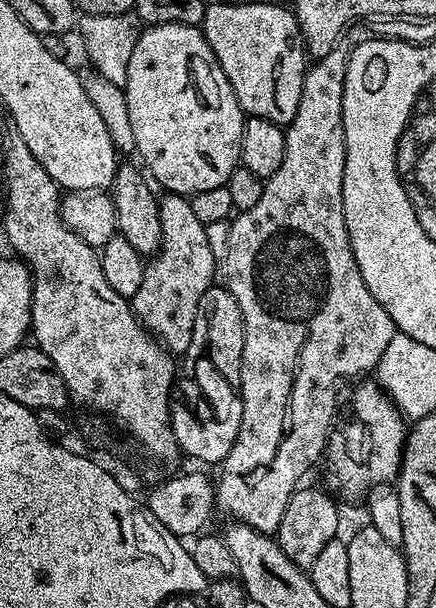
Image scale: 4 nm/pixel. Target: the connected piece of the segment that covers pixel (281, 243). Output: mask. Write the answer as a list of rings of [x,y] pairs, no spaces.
[[[337,48],[337,49],[335,49],[335,50],[331,50],[331,52],[329,52],[329,53],[328,53],[328,54],[327,54],[327,55],[326,55],[326,56],[322,56],[322,57],[321,57],[321,58],[318,58],[318,59],[315,59],[315,61],[313,61],[313,62],[312,62],[312,63],[311,63],[311,65],[309,65],[309,66],[308,66],[308,67],[307,67],[307,69],[305,69],[305,72],[304,72],[304,79],[303,79],[303,80],[302,80],[302,100],[298,100],[298,112],[294,112],[294,120],[293,120],[293,121],[292,121],[292,122],[291,122],[291,123],[290,123],[290,124],[289,124],[289,126],[288,126],[288,127],[286,127],[286,129],[285,129],[285,132],[284,132],[284,139],[285,139],[285,140],[286,140],[286,156],[285,156],[285,157],[284,157],[284,159],[283,159],[283,160],[282,160],[282,168],[278,168],[278,172],[274,172],[274,176],[270,176],[270,177],[269,177],[269,178],[267,178],[267,179],[266,179],[266,181],[265,181],[265,183],[264,183],[264,191],[263,191],[263,192],[262,192],[262,196],[261,196],[261,197],[260,197],[260,198],[259,198],[259,200],[258,200],[258,204],[254,204],[254,208],[250,208],[250,209],[249,209],[249,210],[241,210],[241,211],[239,211],[239,213],[237,213],[237,214],[236,214],[236,215],[235,215],[235,217],[233,217],[233,218],[232,218],[232,219],[231,219],[231,222],[230,222],[230,228],[229,228],[229,240],[228,240],[228,241],[227,241],[227,243],[226,243],[226,256],[225,256],[225,258],[224,258],[224,260],[223,260],[223,261],[222,261],[222,278],[223,278],[223,274],[224,274],[224,279],[222,279],[222,282],[223,282],[223,285],[224,285],[224,286],[225,286],[225,287],[227,287],[227,288],[228,288],[228,290],[229,290],[229,291],[230,291],[230,292],[231,292],[231,293],[232,293],[232,294],[233,294],[233,296],[234,296],[234,300],[236,300],[236,301],[237,301],[237,302],[238,302],[238,308],[240,308],[240,309],[241,309],[241,318],[242,318],[242,320],[243,320],[243,321],[244,321],[244,336],[245,336],[245,342],[244,342],[244,343],[243,343],[243,344],[242,344],[242,356],[241,356],[241,382],[240,382],[240,384],[239,384],[239,387],[238,387],[238,397],[239,397],[239,411],[238,411],[238,421],[239,421],[239,420],[240,420],[240,427],[238,427],[238,426],[236,426],[236,427],[235,427],[235,430],[234,430],[234,431],[235,431],[235,433],[236,433],[236,439],[234,439],[234,440],[233,440],[233,446],[232,446],[232,447],[231,447],[231,448],[230,448],[230,452],[229,452],[229,453],[228,453],[228,455],[226,455],[226,457],[224,457],[224,460],[223,460],[223,463],[222,463],[222,465],[221,465],[221,466],[220,466],[220,467],[219,467],[219,470],[220,470],[220,469],[221,469],[221,470],[220,470],[220,482],[219,482],[219,478],[218,478],[218,481],[217,481],[217,482],[216,482],[216,483],[215,483],[215,487],[216,487],[216,506],[217,506],[217,507],[219,507],[219,509],[221,509],[221,508],[222,508],[222,509],[224,509],[224,510],[225,510],[225,512],[226,512],[226,513],[228,513],[228,514],[232,514],[232,515],[228,515],[228,516],[231,516],[231,517],[232,517],[232,518],[233,518],[233,519],[235,519],[235,521],[238,521],[238,522],[245,522],[245,523],[246,523],[246,525],[247,525],[247,526],[252,526],[252,527],[254,527],[254,528],[255,528],[255,529],[256,529],[256,530],[257,530],[257,531],[258,531],[258,532],[262,532],[262,533],[263,533],[263,534],[270,534],[270,535],[275,535],[275,533],[276,533],[276,529],[277,529],[277,528],[278,528],[278,524],[282,524],[282,512],[286,512],[286,504],[287,504],[287,503],[288,503],[288,501],[289,501],[289,500],[290,500],[290,496],[291,496],[291,495],[292,495],[292,493],[294,493],[294,492],[295,492],[295,490],[296,490],[296,489],[298,489],[298,483],[299,483],[299,482],[300,482],[300,481],[301,481],[301,479],[300,479],[300,480],[299,480],[299,478],[300,478],[300,477],[302,477],[302,476],[303,476],[303,474],[304,474],[304,473],[306,473],[306,472],[307,472],[307,470],[308,470],[308,469],[310,469],[310,468],[311,468],[311,466],[312,466],[312,462],[316,462],[316,461],[318,461],[318,460],[319,460],[319,458],[320,458],[320,461],[321,461],[321,458],[322,458],[322,455],[323,455],[323,454],[324,454],[324,453],[325,453],[325,450],[326,450],[326,443],[327,443],[327,440],[328,440],[328,435],[329,435],[329,433],[330,433],[330,431],[331,431],[331,430],[332,430],[332,429],[333,429],[333,426],[334,426],[334,423],[335,423],[335,422],[336,422],[336,421],[337,421],[337,419],[336,419],[336,420],[335,420],[335,418],[336,418],[336,381],[338,381],[338,380],[339,380],[339,378],[340,378],[340,377],[344,377],[344,378],[356,378],[356,377],[357,377],[357,378],[356,378],[356,379],[359,379],[359,378],[360,378],[360,377],[361,377],[361,376],[364,376],[364,375],[360,375],[360,376],[359,376],[359,374],[364,374],[364,373],[366,373],[366,372],[367,372],[367,370],[370,370],[370,372],[372,372],[372,371],[375,371],[375,370],[376,370],[376,369],[377,369],[377,366],[378,366],[378,364],[379,364],[379,360],[380,360],[380,357],[381,357],[381,356],[382,356],[382,354],[383,354],[383,353],[384,353],[384,351],[385,351],[385,350],[386,350],[386,346],[387,346],[387,345],[388,345],[388,343],[389,343],[389,342],[390,342],[390,340],[391,340],[391,338],[392,338],[392,337],[393,337],[393,336],[395,336],[395,335],[396,335],[396,334],[397,334],[397,328],[396,328],[396,325],[395,325],[395,324],[394,324],[394,320],[390,320],[390,316],[389,316],[389,315],[388,315],[388,313],[387,313],[387,312],[386,312],[386,308],[382,308],[382,304],[378,304],[378,300],[374,300],[374,296],[370,296],[370,288],[366,288],[366,280],[362,280],[362,272],[358,272],[358,264],[357,264],[357,263],[356,263],[356,261],[355,261],[355,260],[354,260],[354,252],[353,252],[353,251],[352,251],[352,249],[351,249],[351,248],[350,248],[350,236],[349,236],[349,235],[348,235],[348,233],[347,233],[347,232],[346,232],[346,216],[345,216],[345,215],[344,215],[344,209],[343,209],[343,208],[342,208],[342,180],[343,180],[343,179],[344,179],[344,165],[345,165],[345,164],[346,164],[346,140],[345,140],[345,139],[344,139],[344,125],[343,125],[343,124],[342,124],[342,92],[343,92],[343,91],[344,91],[344,77],[345,77],[345,76],[346,76],[346,68],[347,68],[347,67],[348,67],[348,60],[347,60],[347,57],[346,57],[346,54],[345,54],[345,51],[343,51],[343,52],[342,52],[342,50],[343,50],[343,49],[340,49],[340,48]]]

